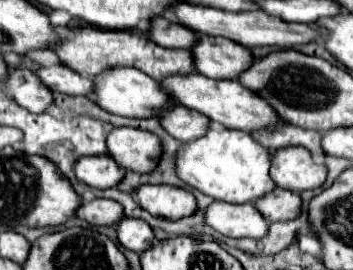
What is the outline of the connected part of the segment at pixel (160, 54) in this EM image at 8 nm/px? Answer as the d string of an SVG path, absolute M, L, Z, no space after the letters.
M74 27L70 29L68 37L58 39L52 45L52 51L60 57L60 61L80 73L82 77L92 79L96 73L102 73L104 69L112 67L136 67L160 81L162 77L176 75L176 73L194 73L192 53L188 49L164 49L152 41L148 41L138 31L110 31L110 29L98 29L98 27Z

